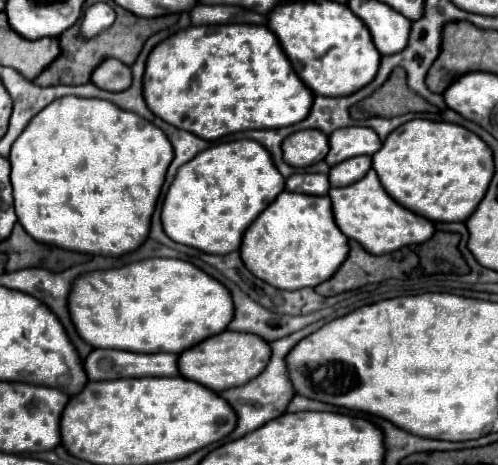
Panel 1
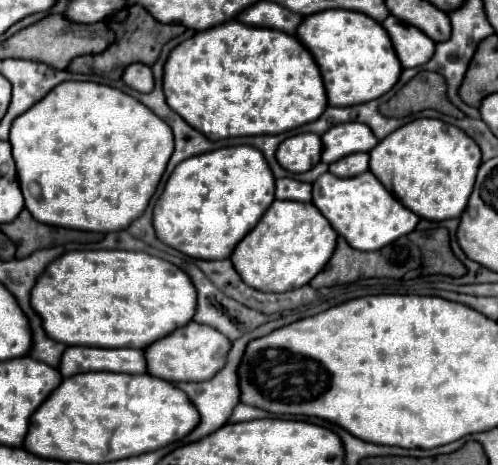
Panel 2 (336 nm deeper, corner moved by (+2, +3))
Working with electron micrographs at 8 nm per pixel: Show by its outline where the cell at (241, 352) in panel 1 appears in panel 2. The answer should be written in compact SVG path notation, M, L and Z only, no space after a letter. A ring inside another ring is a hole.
M190 321L186 327L174 329L168 337L158 339L154 345L148 345L144 349L148 373L160 379L166 379L170 383L180 381L206 381L222 369L226 363L226 355L230 351L230 341L222 337L216 329L210 329L208 325L198 325L196 321Z

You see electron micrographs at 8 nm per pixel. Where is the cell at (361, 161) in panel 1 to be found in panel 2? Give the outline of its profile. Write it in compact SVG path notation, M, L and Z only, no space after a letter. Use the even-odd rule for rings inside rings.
M352 153L352 155L332 163L330 173L338 175L338 177L356 177L356 175L368 171L368 161L370 161L368 153Z

